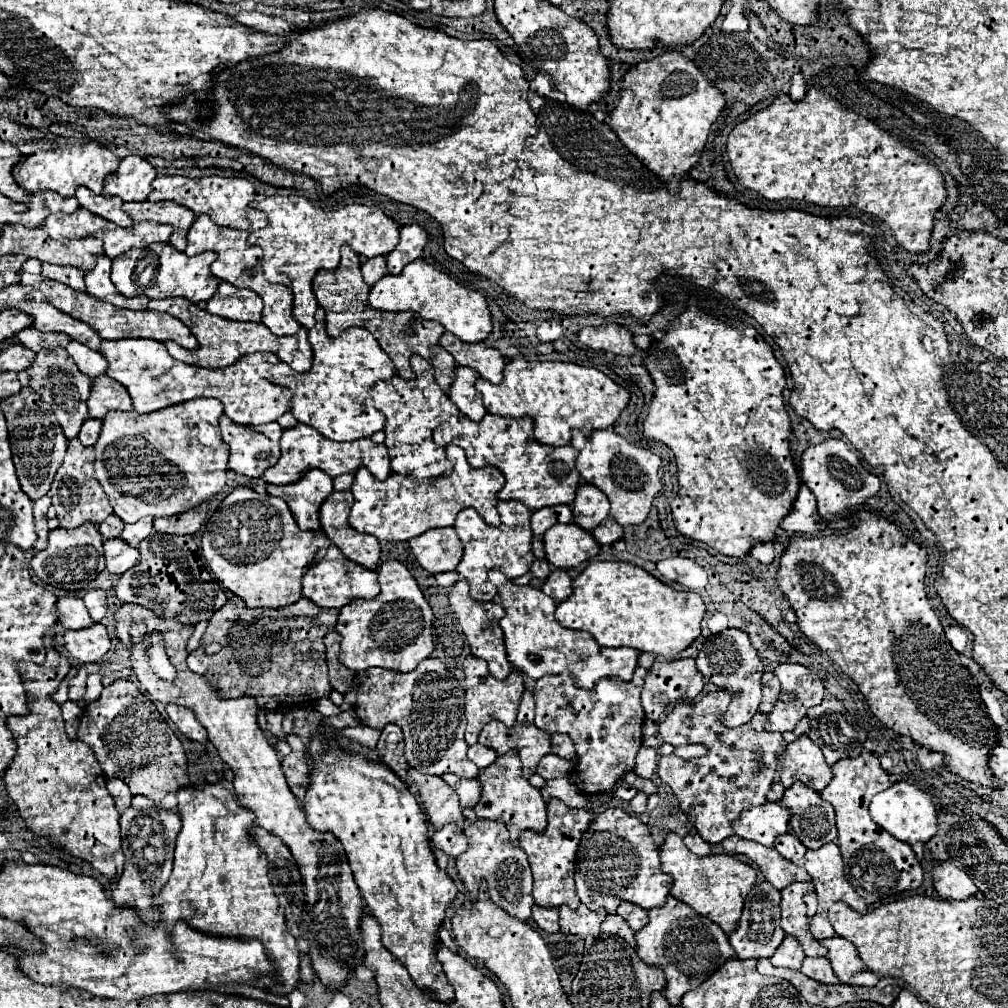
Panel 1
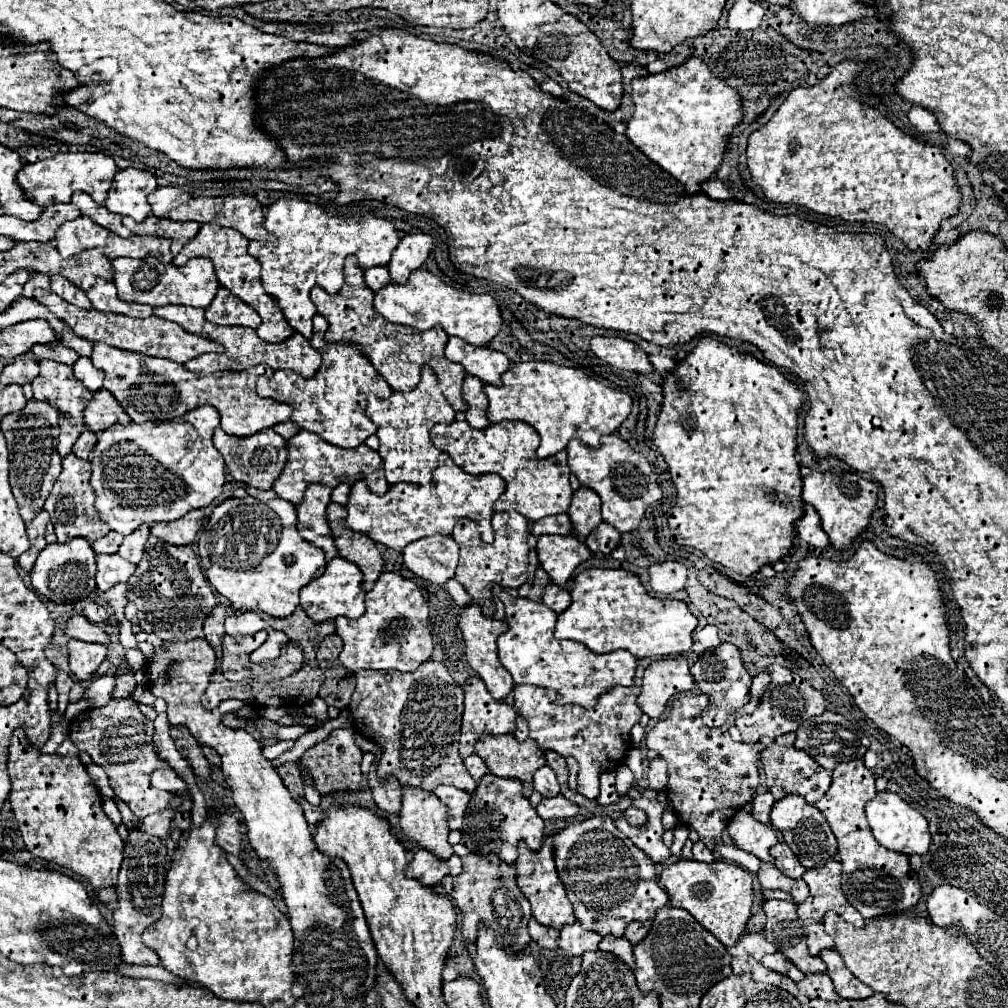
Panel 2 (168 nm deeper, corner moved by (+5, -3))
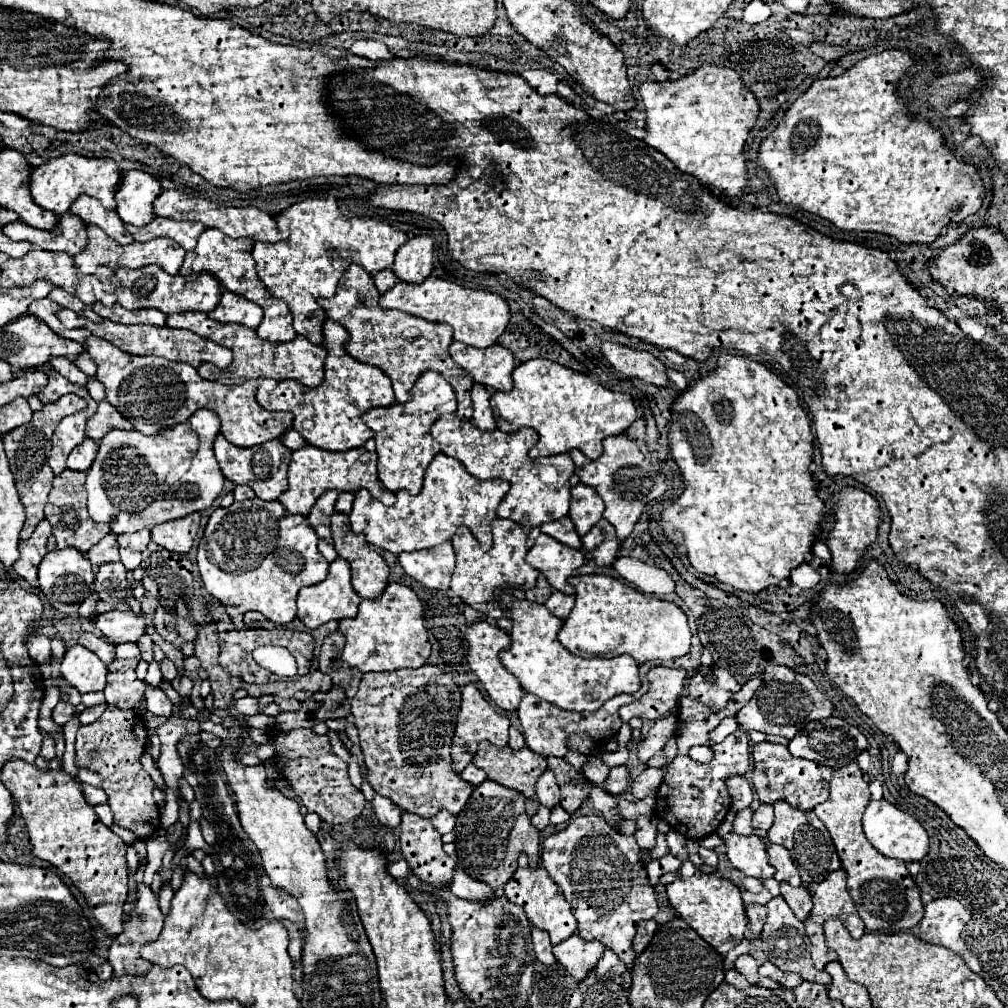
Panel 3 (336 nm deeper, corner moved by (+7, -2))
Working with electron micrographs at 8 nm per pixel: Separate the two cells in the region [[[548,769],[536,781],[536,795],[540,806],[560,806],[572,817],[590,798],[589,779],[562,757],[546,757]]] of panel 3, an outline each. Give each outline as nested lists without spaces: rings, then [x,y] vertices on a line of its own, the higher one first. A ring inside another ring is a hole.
[[[550,756],[546,757],[546,760],[560,788],[560,807],[574,817],[584,802],[590,798],[590,781],[581,770],[573,768],[562,757]]]
[[[549,768],[536,781],[536,795],[540,806],[548,807],[550,810],[560,806],[560,788],[555,774]]]

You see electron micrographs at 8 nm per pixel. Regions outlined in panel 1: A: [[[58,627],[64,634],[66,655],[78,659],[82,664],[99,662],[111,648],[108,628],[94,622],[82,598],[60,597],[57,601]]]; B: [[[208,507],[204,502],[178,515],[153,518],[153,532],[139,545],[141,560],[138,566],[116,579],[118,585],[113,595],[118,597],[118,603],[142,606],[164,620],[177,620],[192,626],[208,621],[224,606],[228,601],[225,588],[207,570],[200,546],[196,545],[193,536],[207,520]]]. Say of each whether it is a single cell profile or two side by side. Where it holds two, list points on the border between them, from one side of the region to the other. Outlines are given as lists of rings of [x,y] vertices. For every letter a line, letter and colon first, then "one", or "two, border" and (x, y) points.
A: two, border (95, 622), (85, 628), (62, 630)
B: two, border (154, 529), (162, 533), (190, 534), (192, 536)

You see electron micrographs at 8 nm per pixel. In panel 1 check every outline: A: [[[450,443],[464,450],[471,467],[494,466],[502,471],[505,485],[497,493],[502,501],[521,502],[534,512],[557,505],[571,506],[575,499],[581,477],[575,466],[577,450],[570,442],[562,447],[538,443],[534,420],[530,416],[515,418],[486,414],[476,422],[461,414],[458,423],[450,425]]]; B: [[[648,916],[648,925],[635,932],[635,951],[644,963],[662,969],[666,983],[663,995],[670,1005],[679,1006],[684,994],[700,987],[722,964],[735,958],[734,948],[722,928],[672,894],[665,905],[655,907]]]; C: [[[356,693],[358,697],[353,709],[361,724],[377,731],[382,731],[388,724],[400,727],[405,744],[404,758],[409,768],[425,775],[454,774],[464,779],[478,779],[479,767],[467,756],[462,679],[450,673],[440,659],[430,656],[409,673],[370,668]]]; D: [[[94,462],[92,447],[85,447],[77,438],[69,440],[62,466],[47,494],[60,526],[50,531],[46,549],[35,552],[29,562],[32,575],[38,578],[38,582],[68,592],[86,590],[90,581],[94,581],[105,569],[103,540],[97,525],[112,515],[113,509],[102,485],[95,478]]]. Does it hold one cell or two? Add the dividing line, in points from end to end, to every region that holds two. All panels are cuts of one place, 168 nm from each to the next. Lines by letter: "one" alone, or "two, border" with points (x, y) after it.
A: one
B: one
C: one
D: two, border (96, 526), (93, 523), (84, 522), (72, 529), (59, 527)

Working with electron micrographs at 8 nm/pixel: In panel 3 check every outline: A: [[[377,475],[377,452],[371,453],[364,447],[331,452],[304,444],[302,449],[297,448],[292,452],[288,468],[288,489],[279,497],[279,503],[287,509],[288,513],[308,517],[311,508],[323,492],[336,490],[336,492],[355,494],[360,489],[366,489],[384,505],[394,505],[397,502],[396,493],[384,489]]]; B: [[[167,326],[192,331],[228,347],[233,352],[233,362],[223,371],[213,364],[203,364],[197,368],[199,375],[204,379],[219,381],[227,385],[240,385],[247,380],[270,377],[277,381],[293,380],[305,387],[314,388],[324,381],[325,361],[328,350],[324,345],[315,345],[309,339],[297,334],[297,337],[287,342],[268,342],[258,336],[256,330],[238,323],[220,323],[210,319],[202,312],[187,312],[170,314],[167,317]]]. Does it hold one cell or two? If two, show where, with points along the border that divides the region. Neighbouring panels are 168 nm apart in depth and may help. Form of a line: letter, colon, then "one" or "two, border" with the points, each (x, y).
A: one
B: one

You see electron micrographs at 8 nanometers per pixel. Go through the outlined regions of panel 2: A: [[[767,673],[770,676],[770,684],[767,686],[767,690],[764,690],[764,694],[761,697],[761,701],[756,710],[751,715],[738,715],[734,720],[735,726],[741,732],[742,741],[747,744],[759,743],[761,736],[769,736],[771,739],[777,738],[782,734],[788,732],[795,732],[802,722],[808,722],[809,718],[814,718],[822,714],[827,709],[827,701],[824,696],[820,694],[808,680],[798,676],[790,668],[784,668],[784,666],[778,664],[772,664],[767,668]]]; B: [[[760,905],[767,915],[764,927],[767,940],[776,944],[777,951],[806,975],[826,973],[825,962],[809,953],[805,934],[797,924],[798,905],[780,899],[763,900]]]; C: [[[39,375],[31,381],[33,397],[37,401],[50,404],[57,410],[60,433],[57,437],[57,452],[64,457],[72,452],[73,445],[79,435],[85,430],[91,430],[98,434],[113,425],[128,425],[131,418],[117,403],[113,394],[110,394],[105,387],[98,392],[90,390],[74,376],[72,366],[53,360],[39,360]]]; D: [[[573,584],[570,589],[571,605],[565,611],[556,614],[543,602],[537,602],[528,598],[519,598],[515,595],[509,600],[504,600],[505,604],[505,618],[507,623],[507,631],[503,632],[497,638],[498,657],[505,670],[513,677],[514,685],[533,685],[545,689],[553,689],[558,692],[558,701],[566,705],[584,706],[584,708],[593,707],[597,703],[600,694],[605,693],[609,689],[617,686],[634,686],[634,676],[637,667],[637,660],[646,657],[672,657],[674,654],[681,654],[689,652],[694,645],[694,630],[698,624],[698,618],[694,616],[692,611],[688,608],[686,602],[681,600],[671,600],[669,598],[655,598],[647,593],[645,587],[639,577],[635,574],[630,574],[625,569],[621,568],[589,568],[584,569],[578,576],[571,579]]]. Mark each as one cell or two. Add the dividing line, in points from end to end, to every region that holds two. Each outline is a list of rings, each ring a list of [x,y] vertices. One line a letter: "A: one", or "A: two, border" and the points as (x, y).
A: one
B: one
C: two, border (93, 393), (83, 411), (83, 422), (88, 429)
D: two, border (558, 615), (553, 629), (557, 638), (576, 640), (597, 653), (626, 649), (637, 659)

